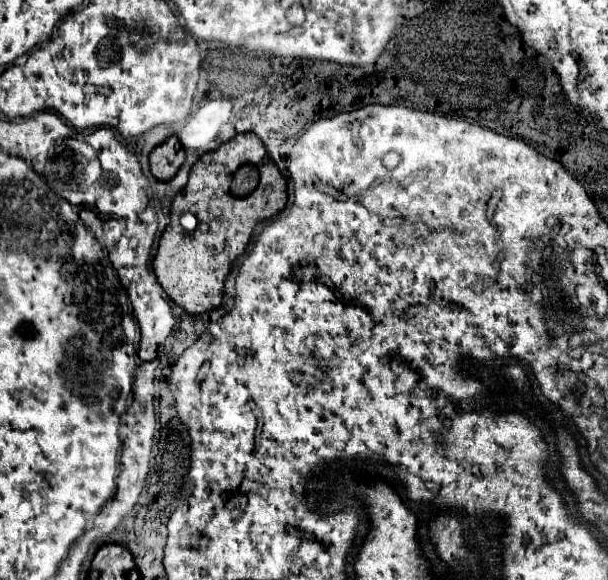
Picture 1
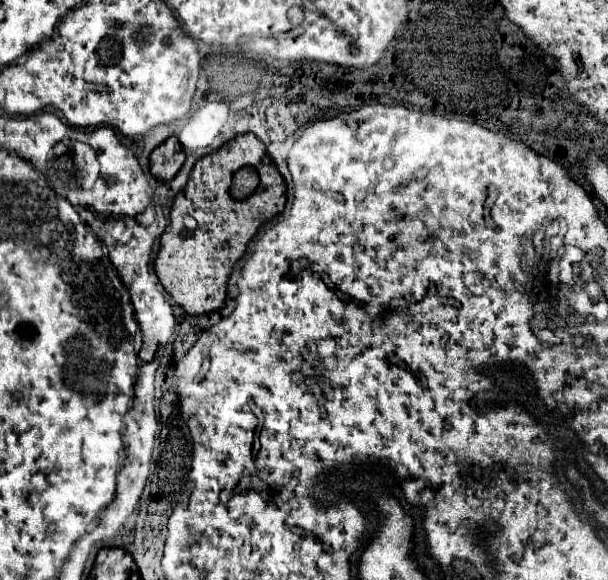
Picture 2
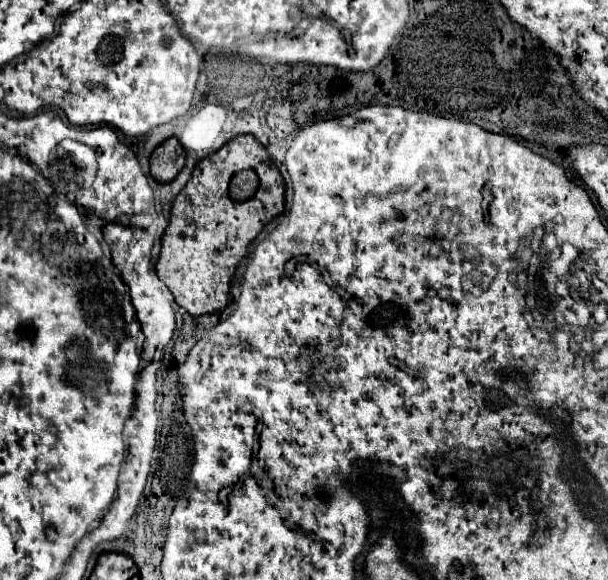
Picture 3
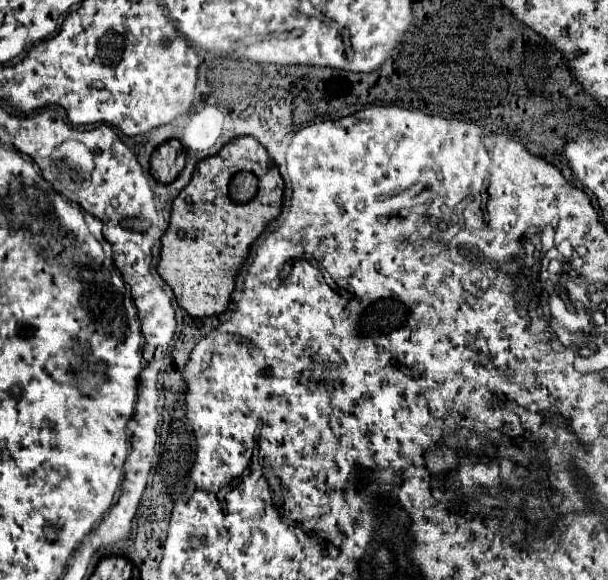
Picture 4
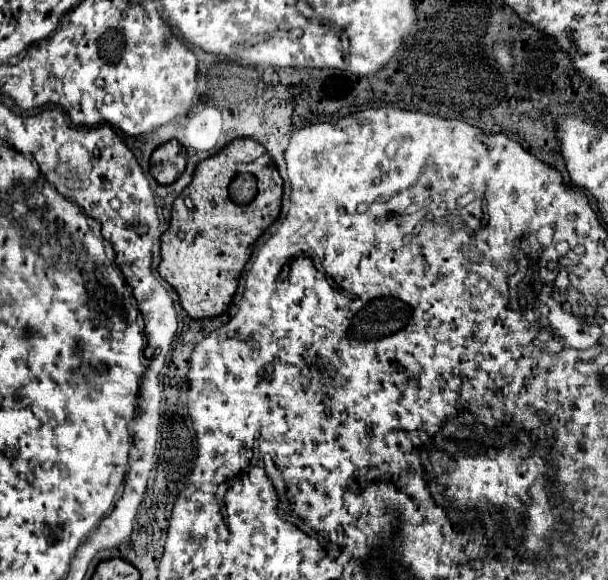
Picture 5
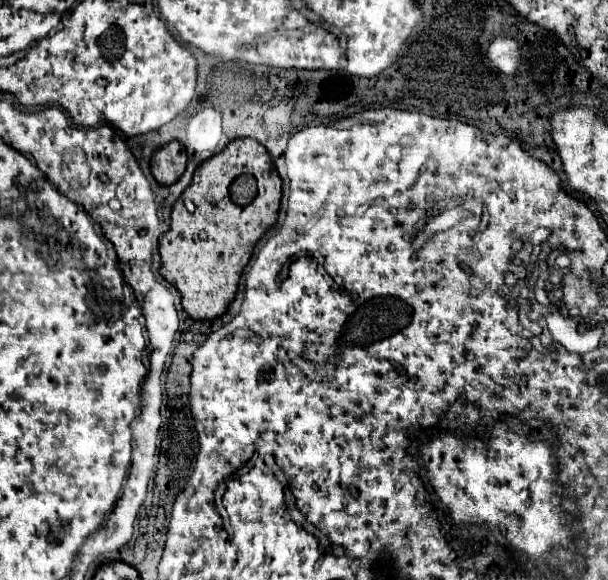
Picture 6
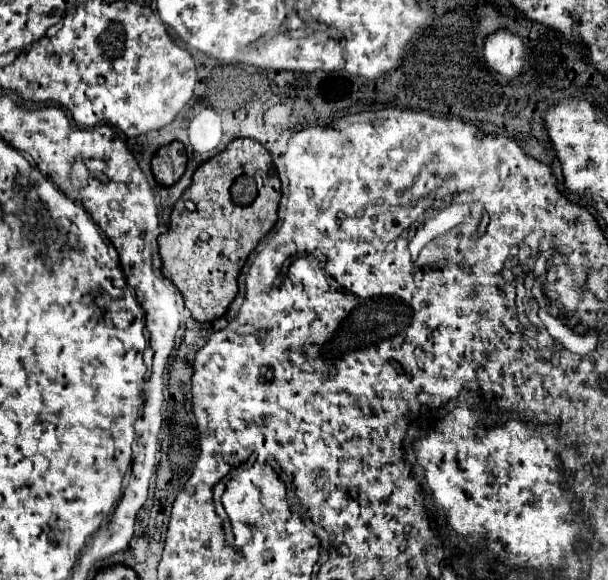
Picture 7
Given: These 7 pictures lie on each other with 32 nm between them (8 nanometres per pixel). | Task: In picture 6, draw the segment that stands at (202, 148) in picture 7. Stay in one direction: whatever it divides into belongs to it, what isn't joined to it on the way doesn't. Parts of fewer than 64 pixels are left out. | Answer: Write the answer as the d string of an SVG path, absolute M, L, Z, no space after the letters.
M214 108L200 110L186 128L188 142L196 152L214 150L222 138L222 120Z

